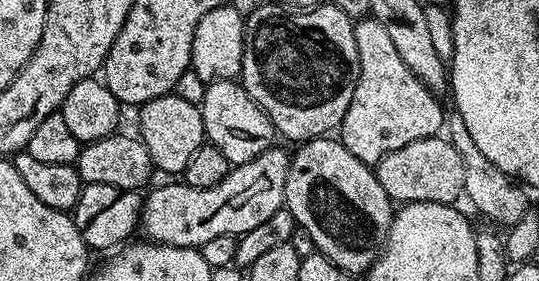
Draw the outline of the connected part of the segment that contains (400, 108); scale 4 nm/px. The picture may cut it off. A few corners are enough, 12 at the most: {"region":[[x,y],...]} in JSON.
{"region":[[355,22],[359,79],[341,141],[374,167],[444,129],[389,32]]}

